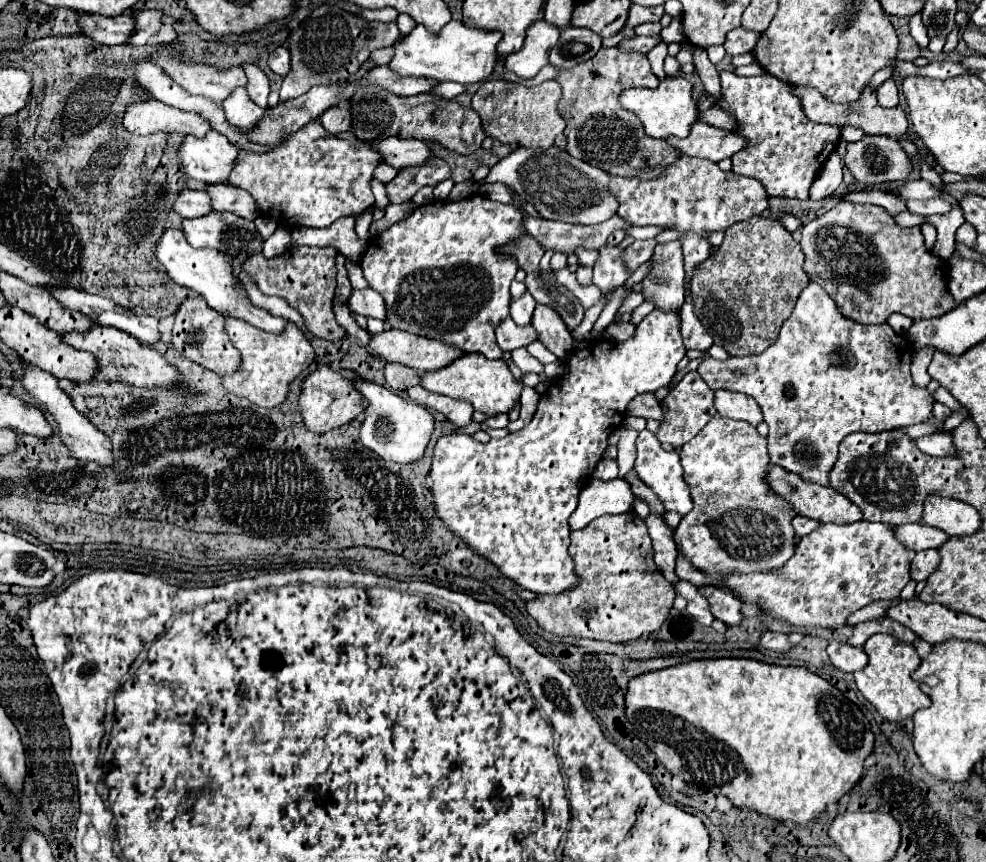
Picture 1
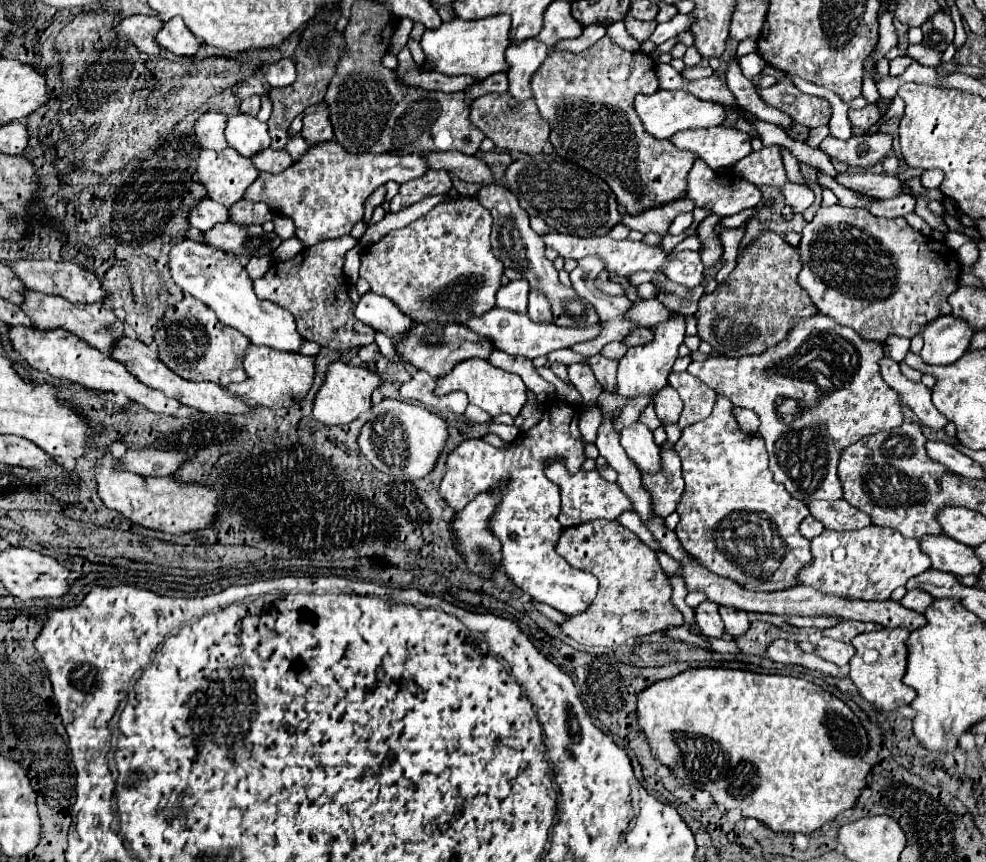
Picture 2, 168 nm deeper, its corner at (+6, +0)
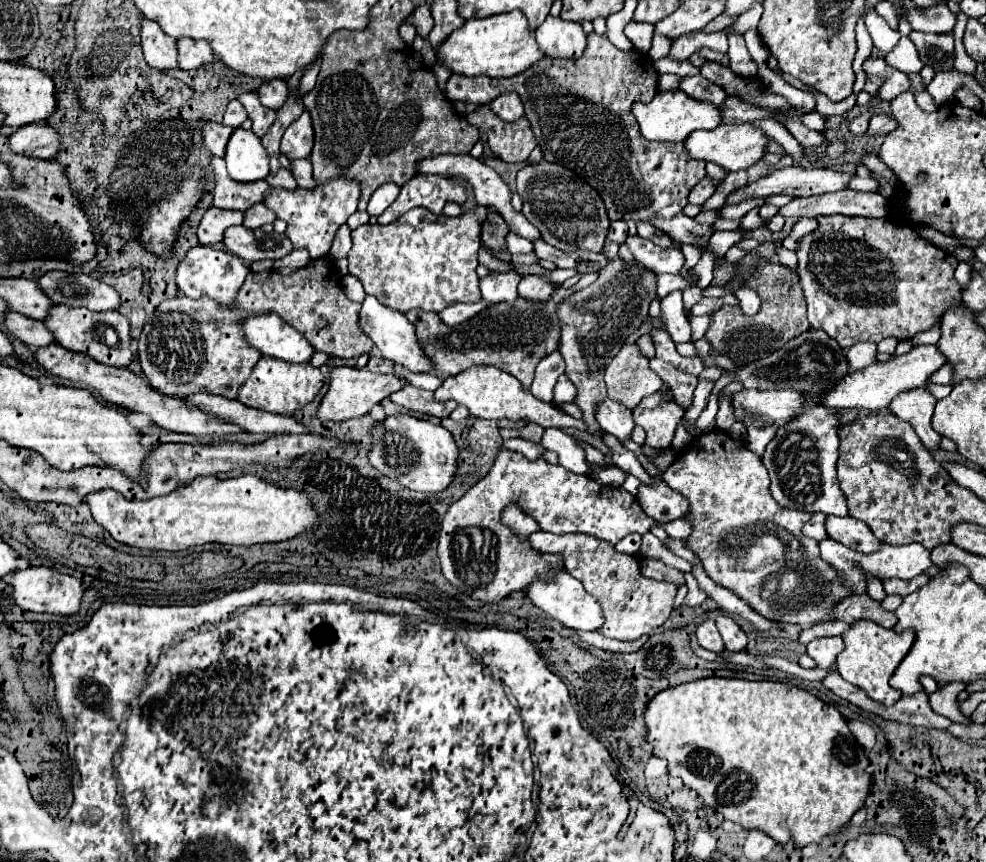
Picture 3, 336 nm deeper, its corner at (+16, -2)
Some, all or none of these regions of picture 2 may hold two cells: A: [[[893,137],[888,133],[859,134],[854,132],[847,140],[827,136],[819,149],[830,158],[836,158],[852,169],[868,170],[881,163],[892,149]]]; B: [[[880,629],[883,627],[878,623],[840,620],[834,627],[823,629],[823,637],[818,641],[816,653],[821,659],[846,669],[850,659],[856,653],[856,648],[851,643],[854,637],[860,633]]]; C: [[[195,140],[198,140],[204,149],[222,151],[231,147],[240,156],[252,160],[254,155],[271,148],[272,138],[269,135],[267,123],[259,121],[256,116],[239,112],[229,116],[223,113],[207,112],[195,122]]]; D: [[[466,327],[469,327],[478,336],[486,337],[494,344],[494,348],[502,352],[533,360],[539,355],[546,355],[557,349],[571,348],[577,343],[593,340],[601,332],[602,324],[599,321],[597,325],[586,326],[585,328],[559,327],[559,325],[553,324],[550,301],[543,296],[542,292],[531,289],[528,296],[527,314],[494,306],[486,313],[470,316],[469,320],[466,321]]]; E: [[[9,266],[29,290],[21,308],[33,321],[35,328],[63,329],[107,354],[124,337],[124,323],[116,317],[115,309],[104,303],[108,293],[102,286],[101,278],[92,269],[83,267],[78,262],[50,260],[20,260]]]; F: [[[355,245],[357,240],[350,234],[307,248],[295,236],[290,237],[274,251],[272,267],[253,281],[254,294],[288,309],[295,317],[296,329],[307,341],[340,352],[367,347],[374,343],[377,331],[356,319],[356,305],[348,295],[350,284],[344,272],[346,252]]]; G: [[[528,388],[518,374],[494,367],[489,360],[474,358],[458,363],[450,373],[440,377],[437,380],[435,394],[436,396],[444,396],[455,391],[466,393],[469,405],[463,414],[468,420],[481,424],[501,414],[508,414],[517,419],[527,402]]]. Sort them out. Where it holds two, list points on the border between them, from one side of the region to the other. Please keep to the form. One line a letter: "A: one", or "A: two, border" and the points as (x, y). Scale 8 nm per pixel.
A: one
B: two, border (823, 636), (837, 640), (850, 642)
C: two, border (227, 116), (224, 135), (229, 146)
D: two, border (527, 313), (531, 320), (552, 324)
E: two, border (29, 290), (63, 296), (76, 304), (97, 301), (103, 303)
F: two, border (302, 247), (293, 257), (275, 262)
G: two, border (469, 404), (479, 407), (491, 418)

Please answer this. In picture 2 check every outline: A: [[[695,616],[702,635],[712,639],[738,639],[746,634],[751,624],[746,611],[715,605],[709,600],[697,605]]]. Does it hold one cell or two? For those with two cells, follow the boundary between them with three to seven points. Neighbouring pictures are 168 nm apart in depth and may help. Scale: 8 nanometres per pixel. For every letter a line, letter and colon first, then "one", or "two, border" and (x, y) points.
A: two, border (718, 605), (717, 609), (727, 636)

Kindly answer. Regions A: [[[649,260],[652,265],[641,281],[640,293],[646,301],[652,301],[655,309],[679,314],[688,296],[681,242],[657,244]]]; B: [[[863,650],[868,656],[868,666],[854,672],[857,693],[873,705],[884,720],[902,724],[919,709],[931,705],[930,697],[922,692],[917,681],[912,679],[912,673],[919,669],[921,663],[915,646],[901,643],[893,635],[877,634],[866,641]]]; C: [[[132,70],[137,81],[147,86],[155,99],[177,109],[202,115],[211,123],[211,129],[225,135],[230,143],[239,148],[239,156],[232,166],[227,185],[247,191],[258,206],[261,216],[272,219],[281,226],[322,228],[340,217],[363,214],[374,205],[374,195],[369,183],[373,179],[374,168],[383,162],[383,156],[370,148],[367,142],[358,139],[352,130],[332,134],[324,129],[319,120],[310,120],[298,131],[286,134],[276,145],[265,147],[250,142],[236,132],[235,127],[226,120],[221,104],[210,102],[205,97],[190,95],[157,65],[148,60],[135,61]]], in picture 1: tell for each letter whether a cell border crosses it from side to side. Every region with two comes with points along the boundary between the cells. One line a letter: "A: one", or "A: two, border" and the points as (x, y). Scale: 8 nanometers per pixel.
A: one
B: one
C: two, border (239, 148), (246, 147), (257, 151), (266, 148)

